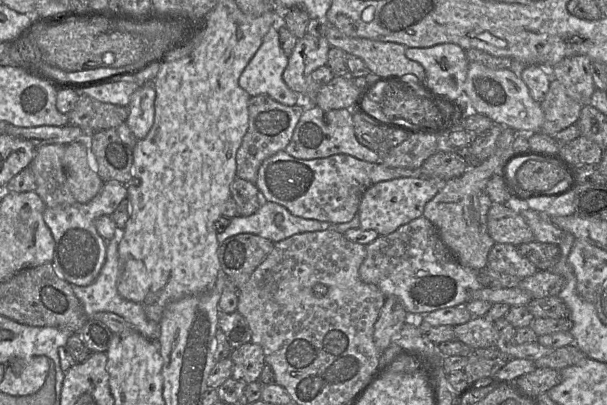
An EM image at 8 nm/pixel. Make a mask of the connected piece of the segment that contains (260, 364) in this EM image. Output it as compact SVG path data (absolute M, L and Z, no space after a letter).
M253 342L233 349L230 357L233 361L232 377L246 384L259 381L266 364L263 348Z

